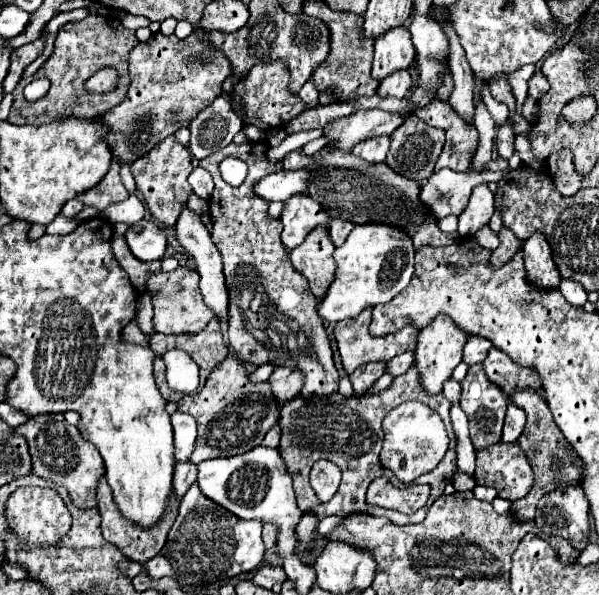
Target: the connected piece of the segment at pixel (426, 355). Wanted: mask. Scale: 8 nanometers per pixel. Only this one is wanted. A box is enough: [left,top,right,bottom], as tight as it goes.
[416,315,468,395]

